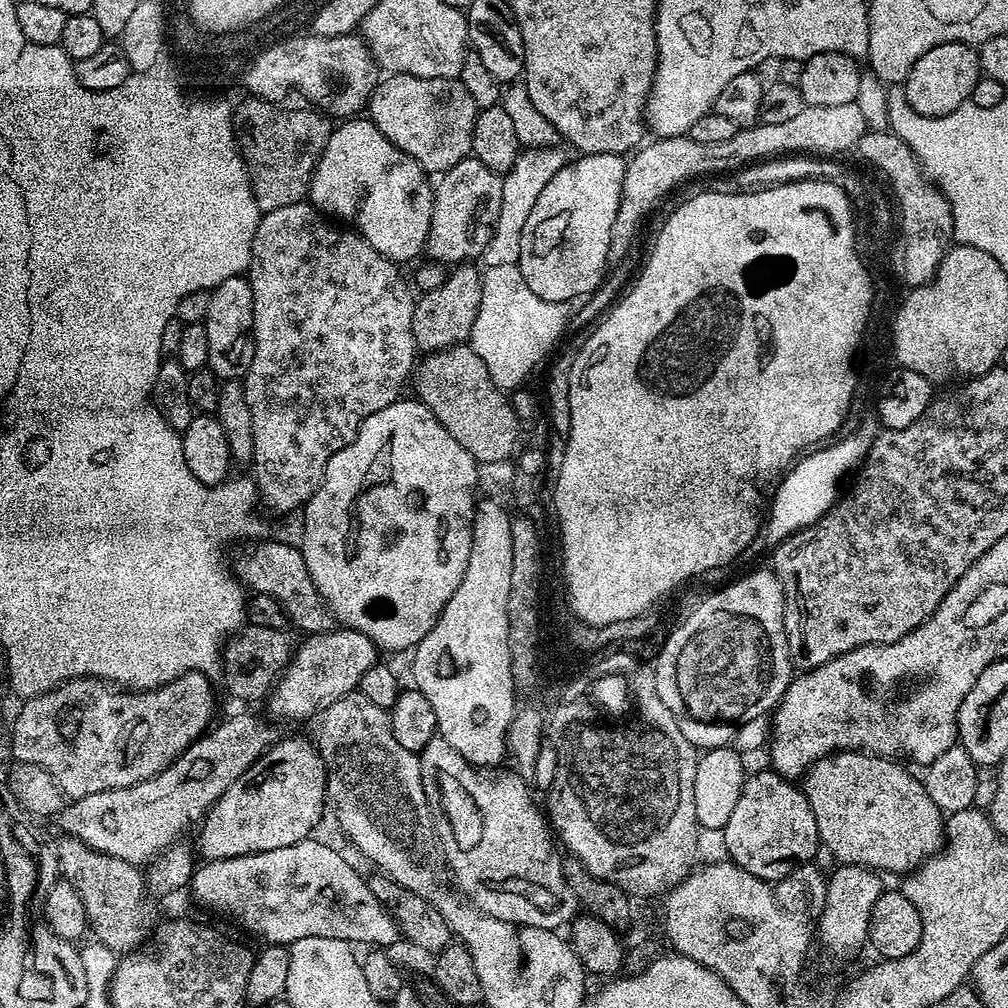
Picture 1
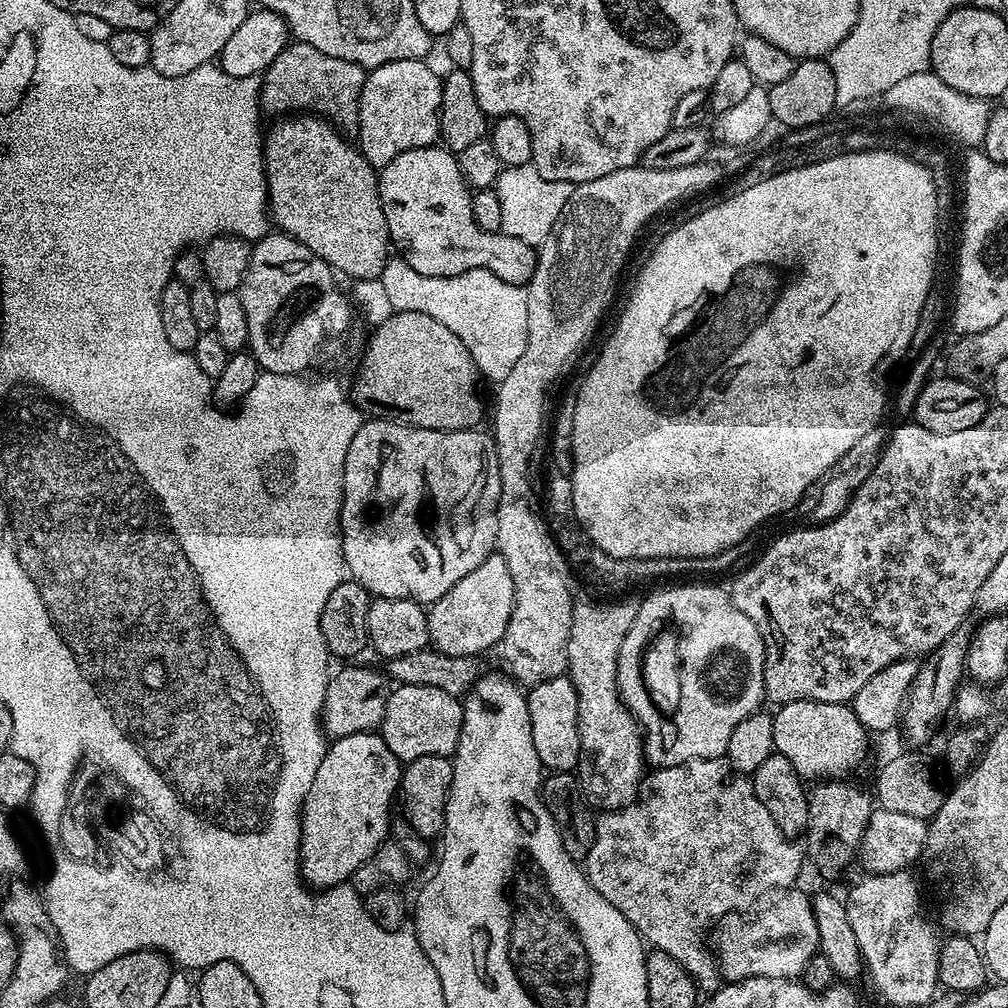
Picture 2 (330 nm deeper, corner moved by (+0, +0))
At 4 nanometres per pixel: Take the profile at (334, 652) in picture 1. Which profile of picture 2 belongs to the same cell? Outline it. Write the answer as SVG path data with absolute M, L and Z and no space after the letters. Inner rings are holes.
M498 554L490 555L478 570L470 570L466 578L454 582L450 590L441 600L435 600L427 609L428 614L428 638L431 647L442 654L451 656L474 656L479 657L480 652L487 648L494 649L501 643L506 634L507 623L510 622L511 610L514 606L514 580L510 578L510 568Z

